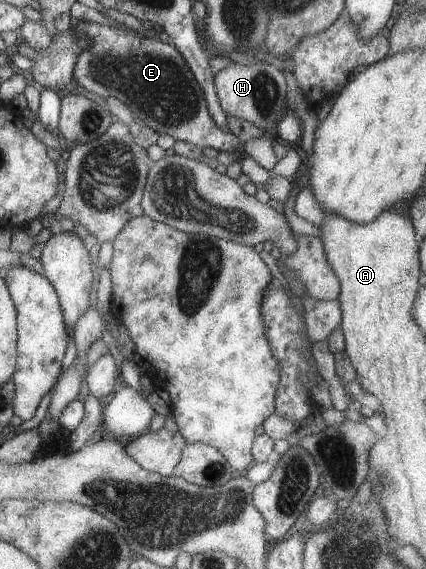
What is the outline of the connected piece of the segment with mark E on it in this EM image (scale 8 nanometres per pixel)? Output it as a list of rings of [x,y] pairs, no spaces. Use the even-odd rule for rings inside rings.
[[[75,18],[70,26],[76,30],[76,34],[91,41],[80,52],[74,65],[73,79],[85,90],[103,99],[117,98],[159,135],[168,134],[176,141],[189,142],[201,149],[211,146],[219,152],[239,150],[240,158],[246,154],[244,148],[240,147],[240,138],[215,124],[203,88],[168,38],[149,39],[125,25],[109,26]]]

